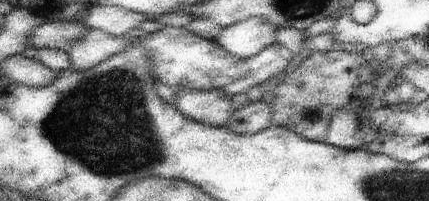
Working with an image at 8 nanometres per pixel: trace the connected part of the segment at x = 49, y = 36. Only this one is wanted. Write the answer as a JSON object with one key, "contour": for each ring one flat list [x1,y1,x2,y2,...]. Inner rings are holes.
{"contour":[[78,17,78,22,76,19,70,21,47,20,33,31,29,45,37,50,57,48,69,51,77,39,86,41,90,34,92,34,92,29,85,23,81,23,81,17]]}

